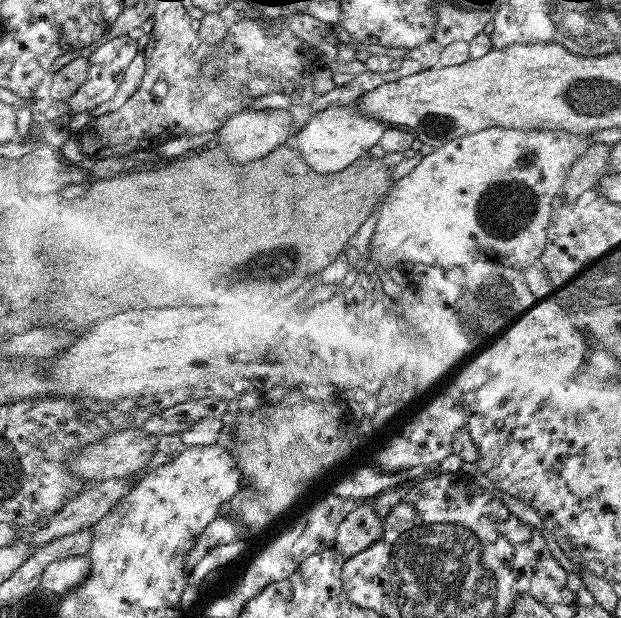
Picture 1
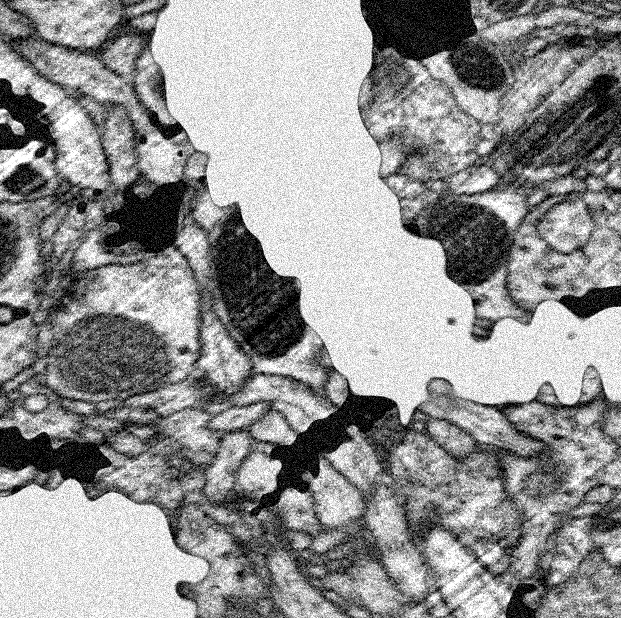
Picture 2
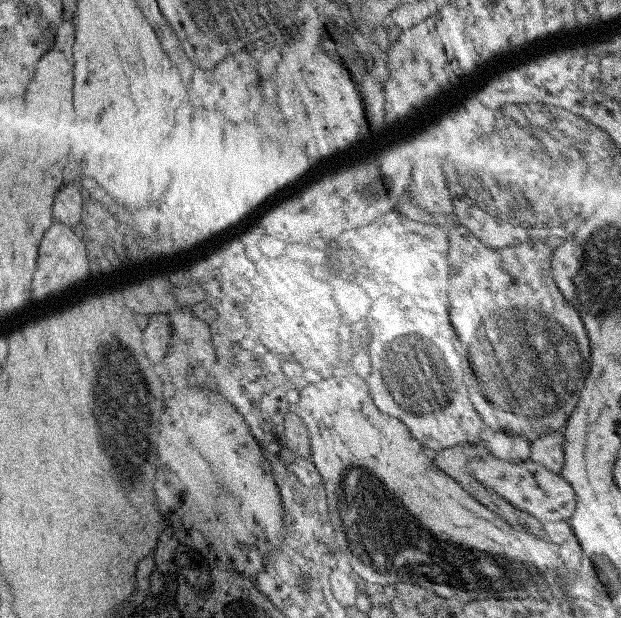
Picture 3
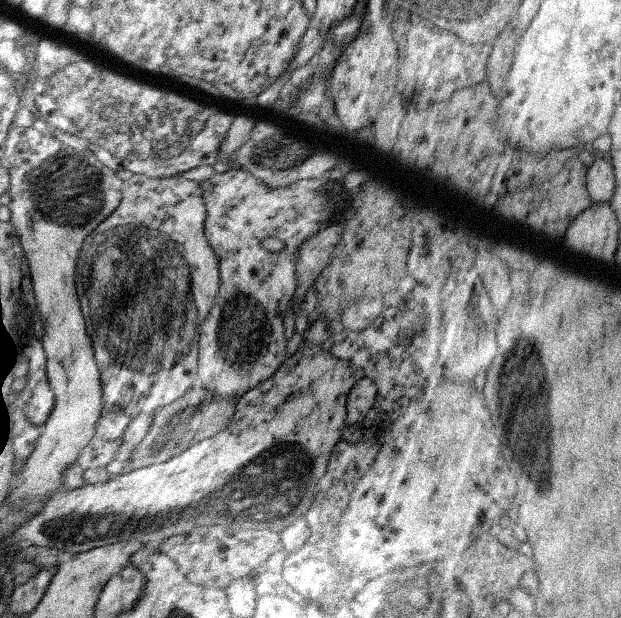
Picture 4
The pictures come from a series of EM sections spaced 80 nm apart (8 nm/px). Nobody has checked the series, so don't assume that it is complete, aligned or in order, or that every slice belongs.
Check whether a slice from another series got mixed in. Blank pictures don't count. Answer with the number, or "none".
2

